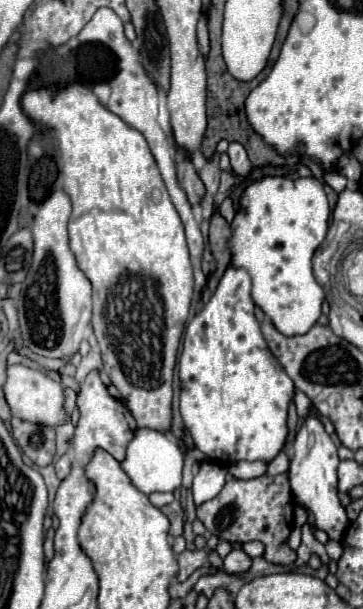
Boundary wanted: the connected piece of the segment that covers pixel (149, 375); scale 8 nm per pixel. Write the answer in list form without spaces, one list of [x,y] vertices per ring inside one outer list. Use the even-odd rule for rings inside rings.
[[[71,82],[67,86],[53,84],[49,88],[29,90],[23,94],[21,106],[33,122],[41,124],[53,134],[65,164],[63,188],[73,202],[73,214],[69,220],[69,242],[79,268],[93,284],[91,326],[101,348],[103,370],[109,374],[117,390],[125,396],[125,404],[139,428],[167,430],[171,426],[171,380],[177,362],[179,340],[189,316],[193,270],[189,262],[183,224],[169,200],[155,158],[149,152],[147,140],[139,130],[127,126],[117,114],[107,110],[89,90],[89,86],[83,86],[81,82]],[[123,274],[131,274],[131,278],[151,278],[163,302],[103,302],[103,298],[107,298],[107,290],[111,290],[111,286],[115,286],[115,282],[119,282]]]

